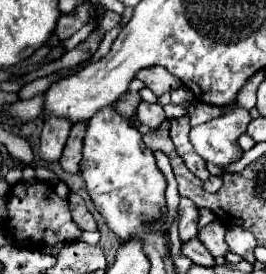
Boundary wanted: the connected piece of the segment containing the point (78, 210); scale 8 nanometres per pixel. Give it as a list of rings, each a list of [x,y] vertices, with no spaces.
[[[70,193],[68,201],[70,201],[70,211],[72,211],[72,217],[74,217],[74,223],[82,231],[96,231],[96,221],[90,215],[90,211],[86,209],[84,199],[80,195],[76,195],[76,193]]]

